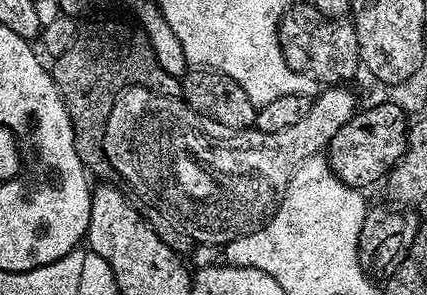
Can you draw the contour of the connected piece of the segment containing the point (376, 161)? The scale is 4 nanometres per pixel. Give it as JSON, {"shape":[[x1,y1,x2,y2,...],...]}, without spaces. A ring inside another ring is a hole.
{"shape":[[374,104,362,107,341,127,335,138,331,138,327,149,327,163,330,170,344,184,358,190,365,190,368,184,388,177,390,167,401,160,405,153,405,141,409,135,410,121,403,110,394,104]]}

